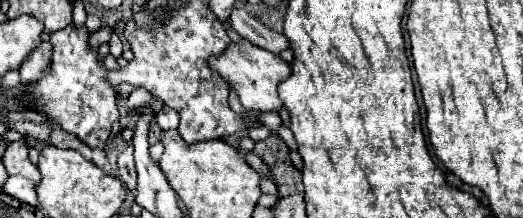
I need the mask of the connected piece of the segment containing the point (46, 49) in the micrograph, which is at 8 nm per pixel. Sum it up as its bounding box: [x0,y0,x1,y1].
[19,41,52,84]

